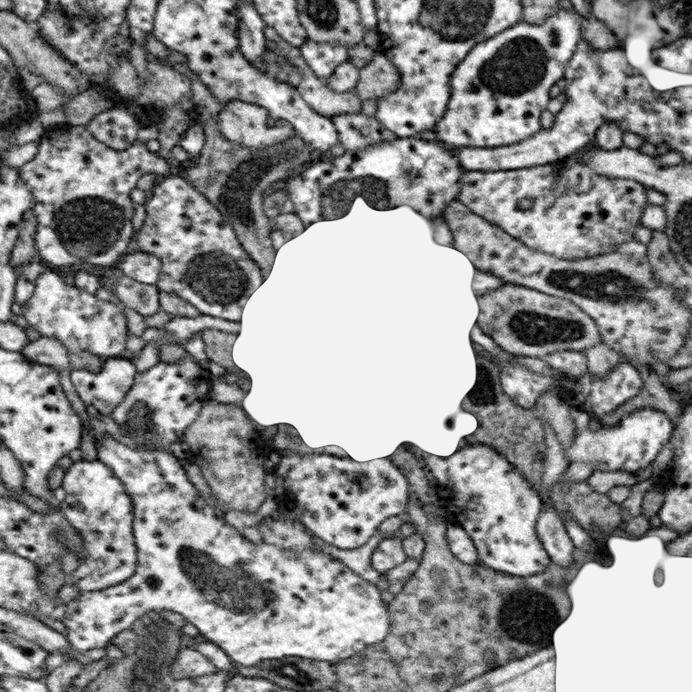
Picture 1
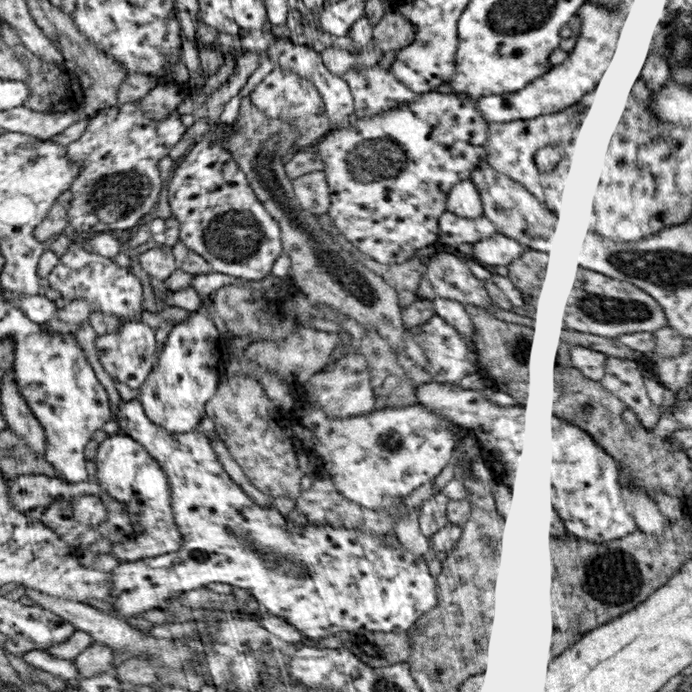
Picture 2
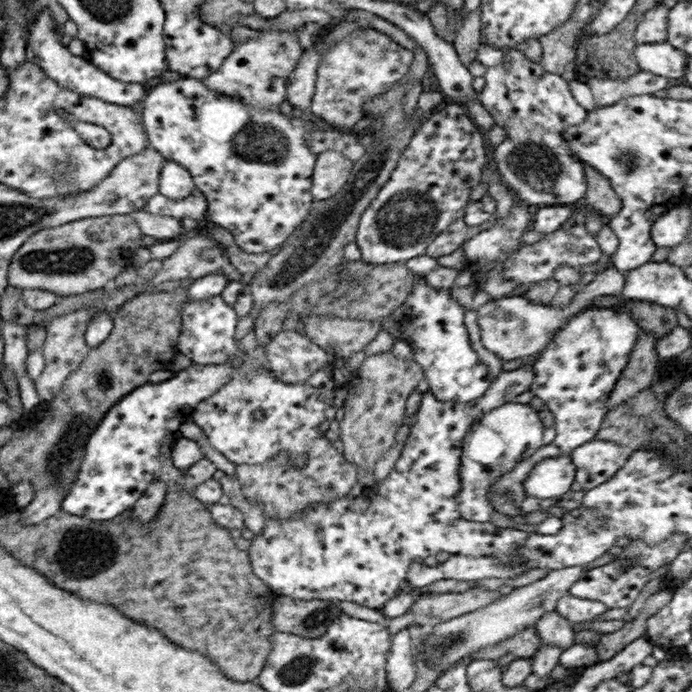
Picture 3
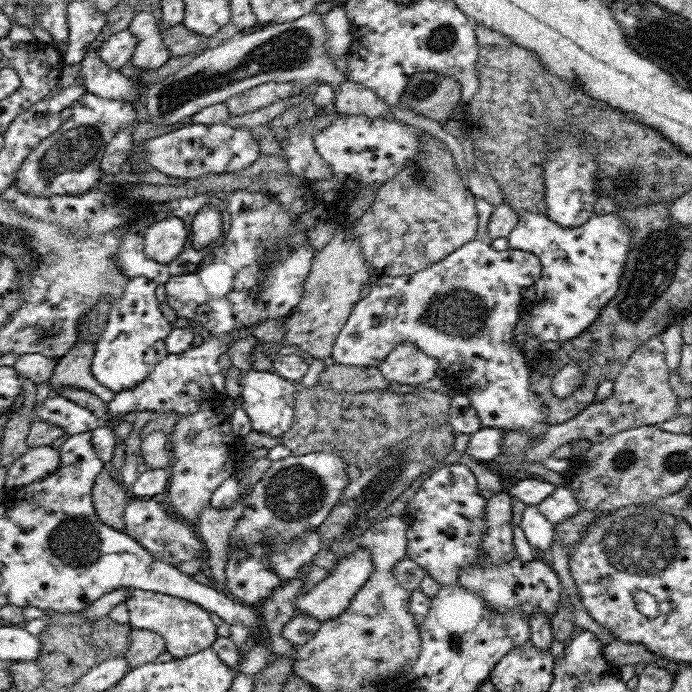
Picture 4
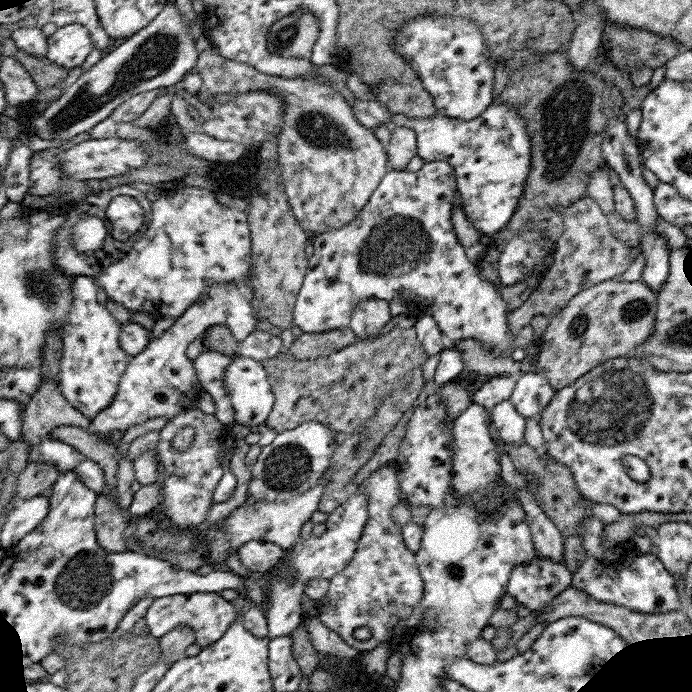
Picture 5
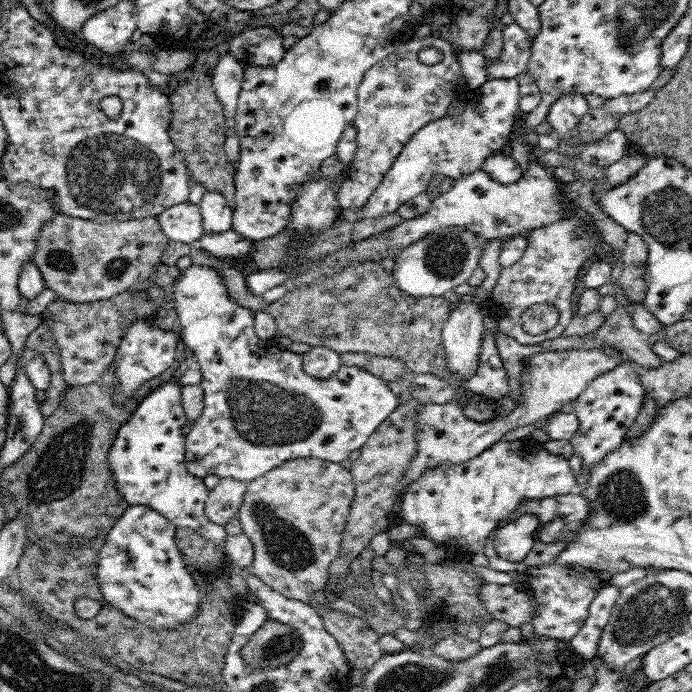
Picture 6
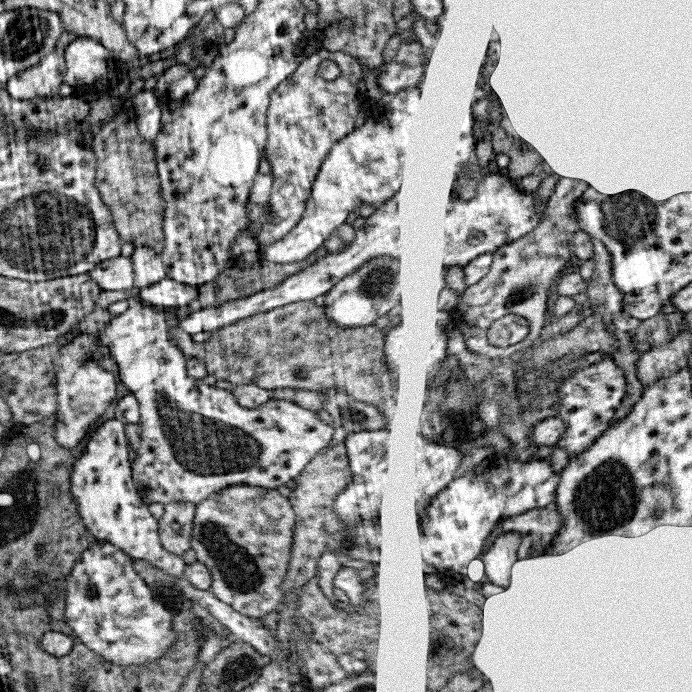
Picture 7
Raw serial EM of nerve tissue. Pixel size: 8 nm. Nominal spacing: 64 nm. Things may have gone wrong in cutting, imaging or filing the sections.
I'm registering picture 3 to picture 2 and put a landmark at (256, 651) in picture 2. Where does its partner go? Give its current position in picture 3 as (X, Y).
(420, 625)

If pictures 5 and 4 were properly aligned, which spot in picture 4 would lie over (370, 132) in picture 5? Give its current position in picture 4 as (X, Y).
(474, 198)

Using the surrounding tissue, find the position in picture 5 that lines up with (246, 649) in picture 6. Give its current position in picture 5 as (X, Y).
(320, 16)

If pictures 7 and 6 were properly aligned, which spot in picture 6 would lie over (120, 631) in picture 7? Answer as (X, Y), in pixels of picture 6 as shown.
(151, 601)

